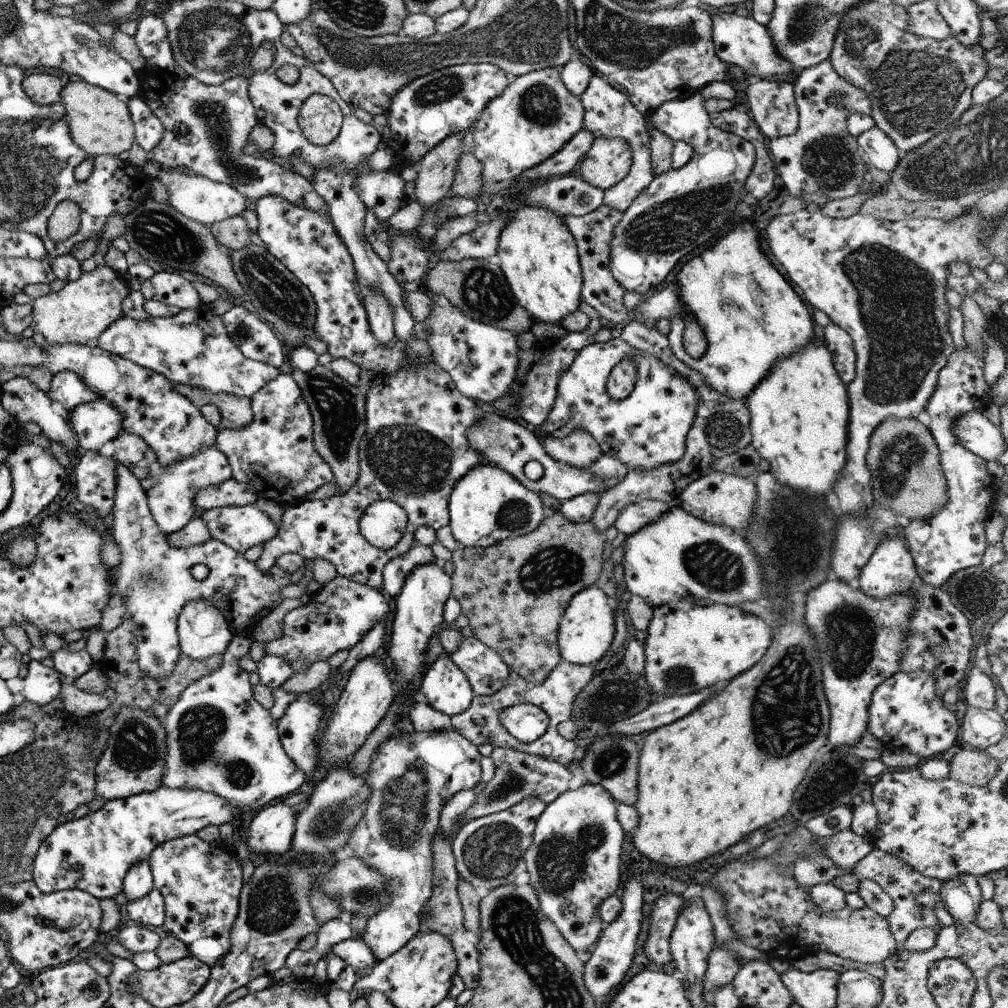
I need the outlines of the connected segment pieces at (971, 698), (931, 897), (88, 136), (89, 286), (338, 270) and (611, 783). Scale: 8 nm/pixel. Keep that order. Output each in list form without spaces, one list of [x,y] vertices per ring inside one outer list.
[[[976,666],[970,670],[970,675],[964,680],[964,693],[966,695],[966,702],[969,707],[979,710],[990,711],[995,709],[994,682],[980,671]]]
[[[874,847],[865,858],[862,858],[851,872],[858,878],[871,879],[876,882],[886,892],[886,895],[890,896],[894,909],[887,917],[887,922],[897,945],[902,946],[915,929],[936,927],[940,930],[941,926],[934,915],[935,905],[941,900],[939,893],[942,883],[938,880],[924,877],[901,859],[887,854],[877,847]]]
[[[82,80],[69,81],[61,93],[61,104],[67,113],[67,122],[74,143],[90,157],[118,157],[122,152],[130,151],[135,144],[135,124],[131,120],[126,100],[118,95]]]
[[[97,266],[92,272],[83,272],[82,276],[74,281],[68,281],[60,292],[51,292],[32,300],[32,323],[29,328],[34,333],[41,333],[48,345],[78,344],[87,345],[95,343],[116,320],[123,316],[123,301],[131,294],[132,290],[124,282],[124,276],[106,266]]]
[[[269,195],[253,203],[258,215],[258,236],[271,256],[296,276],[310,290],[317,306],[315,332],[317,338],[328,344],[328,352],[334,359],[346,358],[360,369],[377,374],[393,375],[403,363],[432,361],[426,341],[413,340],[402,343],[396,339],[388,347],[380,345],[373,336],[364,305],[364,290],[357,282],[355,267],[347,247],[337,234],[330,216],[302,209],[284,198]]]
[[[609,733],[596,736],[586,746],[580,757],[580,766],[589,784],[602,786],[618,803],[635,806],[638,793],[638,768],[640,750],[638,744],[627,735]]]

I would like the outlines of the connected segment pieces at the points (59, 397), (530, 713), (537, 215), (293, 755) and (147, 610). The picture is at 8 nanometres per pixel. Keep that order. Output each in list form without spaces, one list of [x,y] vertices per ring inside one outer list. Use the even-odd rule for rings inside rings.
[[[61,371],[53,376],[50,382],[50,392],[47,393],[54,407],[64,416],[65,422],[70,425],[70,414],[74,408],[89,404],[100,399],[74,372]]]
[[[521,703],[502,710],[499,715],[504,729],[519,742],[532,743],[542,737],[549,726],[549,717],[542,707]]]
[[[544,208],[509,209],[510,223],[502,230],[497,255],[500,269],[515,300],[528,312],[533,322],[558,325],[579,310],[583,275],[577,245],[559,215]]]
[[[321,691],[298,694],[298,699],[294,700],[286,714],[277,722],[278,735],[280,743],[286,752],[286,755],[298,766],[307,776],[318,766],[318,730],[320,720],[324,714],[321,701]],[[320,698],[320,699],[319,699]]]
[[[119,463],[115,502],[111,511],[114,515],[114,523],[110,531],[110,538],[120,550],[121,562],[112,571],[110,580],[113,593],[120,594],[126,603],[124,618],[131,619],[135,625],[137,664],[142,673],[160,680],[173,674],[181,658],[177,621],[185,605],[200,600],[213,605],[225,617],[233,637],[246,637],[247,634],[252,634],[259,623],[255,624],[255,621],[260,619],[260,612],[270,611],[283,602],[281,590],[291,583],[291,574],[284,572],[276,565],[273,565],[266,573],[261,572],[254,561],[248,561],[242,553],[235,552],[226,544],[212,538],[198,546],[174,548],[168,542],[169,536],[162,532],[154,521],[145,490],[141,485],[139,480],[130,473],[129,468]],[[199,563],[206,565],[209,569],[208,577],[202,581],[196,581],[190,574],[193,566]]]

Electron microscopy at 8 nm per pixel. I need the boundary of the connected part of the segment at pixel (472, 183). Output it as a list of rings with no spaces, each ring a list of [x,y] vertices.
[[[466,152],[461,154],[457,161],[457,168],[454,174],[452,195],[474,199],[479,202],[479,192],[483,187],[481,180],[482,164]]]

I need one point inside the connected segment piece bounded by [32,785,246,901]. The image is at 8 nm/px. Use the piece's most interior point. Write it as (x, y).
(93, 854)

